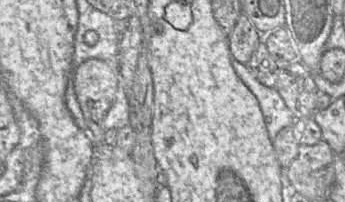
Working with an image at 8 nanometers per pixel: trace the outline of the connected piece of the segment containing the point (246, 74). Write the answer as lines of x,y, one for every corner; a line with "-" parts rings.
232,57
232,65
238,77
258,100
271,140
285,127
292,127
297,120
276,88
263,85
247,65

